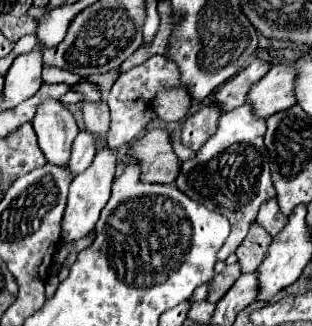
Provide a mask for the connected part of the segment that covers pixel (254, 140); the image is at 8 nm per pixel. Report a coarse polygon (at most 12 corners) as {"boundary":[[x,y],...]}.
{"boundary":[[248,104],[180,164],[176,188],[228,218],[226,260],[276,196]]}

